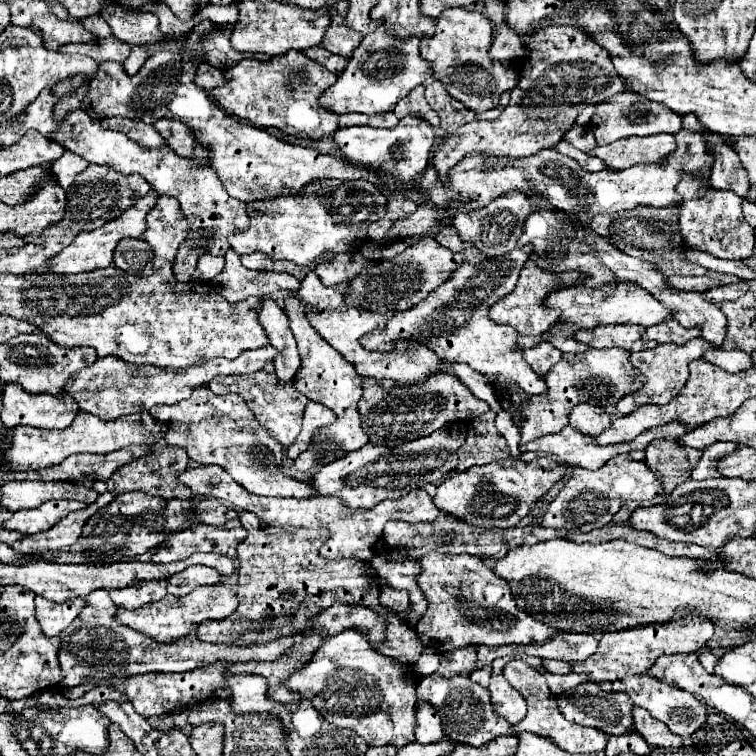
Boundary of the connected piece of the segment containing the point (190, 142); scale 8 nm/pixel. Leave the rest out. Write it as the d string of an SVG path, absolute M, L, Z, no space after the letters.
M162 119L154 123L156 131L164 137L166 145L178 153L180 157L190 157L190 153L194 151L194 137L192 133L186 129L186 125L182 125L180 121L170 121L170 119Z

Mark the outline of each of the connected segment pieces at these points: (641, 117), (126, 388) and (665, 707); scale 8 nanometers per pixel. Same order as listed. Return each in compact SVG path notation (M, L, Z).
M618 93L608 101L596 105L596 111L590 121L590 129L598 145L608 145L630 135L654 135L654 133L676 133L682 127L682 117L670 113L666 105L654 105L644 97L634 97L634 93Z
M266 345L262 349L246 351L238 359L232 359L232 361L218 357L214 361L208 361L206 365L194 365L194 367L182 369L182 371L142 365L128 373L124 369L124 361L118 361L114 357L104 357L104 359L98 359L94 365L74 373L70 377L70 381L66 383L66 393L70 393L76 399L76 403L80 405L82 411L96 415L102 421L114 421L118 417L138 413L142 409L150 409L152 405L174 405L174 403L190 397L192 389L196 389L198 385L206 385L216 375L254 373L254 371L262 369L262 365L266 361L272 361L276 355L278 355L278 351L274 351L274 347L270 347L270 345Z
M648 675L624 677L620 681L614 681L612 687L614 691L628 693L634 705L646 709L654 719L668 725L668 729L676 735L690 737L692 733L696 733L696 729L702 727L702 723L706 723L706 705L702 701L698 701L692 693L686 693L682 689L674 689L672 685L662 685L660 681L654 681L654 677L648 677Z

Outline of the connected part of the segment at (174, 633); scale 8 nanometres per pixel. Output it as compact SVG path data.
M218 583L214 585L214 589L194 589L194 593L184 597L166 595L162 601L154 601L142 609L134 609L134 613L130 613L128 609L118 609L118 621L122 621L122 625L128 625L144 633L146 637L158 643L172 643L178 641L180 637L190 635L190 631L202 621L226 619L230 613L236 611L236 607L238 607L238 597L234 595L234 591L228 585Z

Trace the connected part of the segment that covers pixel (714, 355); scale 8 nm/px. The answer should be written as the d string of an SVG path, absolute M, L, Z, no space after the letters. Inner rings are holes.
M732 349L732 351L706 351L702 355L702 361L708 361L708 363L714 363L718 367L722 367L724 371L730 371L730 373L738 373L742 369L750 369L754 363L750 357L746 357L746 353L738 351L738 349Z

